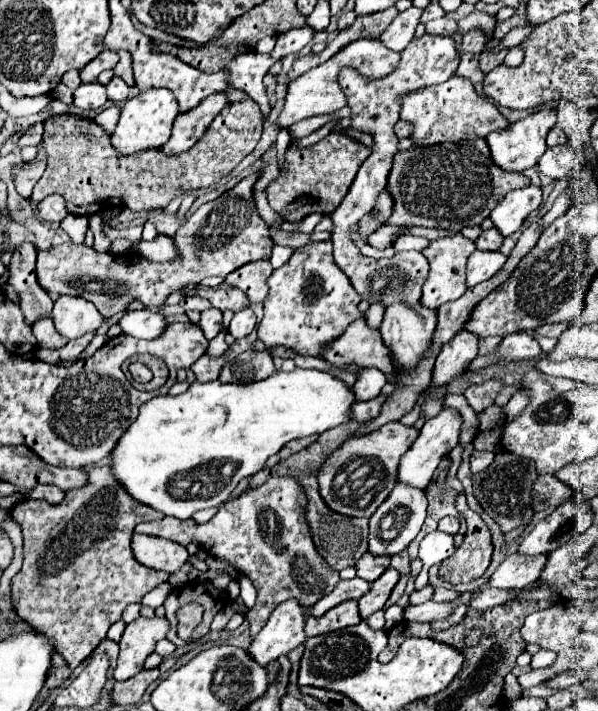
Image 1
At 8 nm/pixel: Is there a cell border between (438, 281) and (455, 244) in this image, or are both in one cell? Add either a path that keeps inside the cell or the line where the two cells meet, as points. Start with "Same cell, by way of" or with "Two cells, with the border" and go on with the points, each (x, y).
Same cell, by way of (439, 281)

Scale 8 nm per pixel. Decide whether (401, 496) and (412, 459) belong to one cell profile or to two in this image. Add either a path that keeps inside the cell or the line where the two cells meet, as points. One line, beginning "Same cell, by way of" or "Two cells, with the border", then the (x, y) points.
Two cells, with the border (399, 484), (408, 486), (410, 487), (410, 489), (419, 489), (425, 491)

